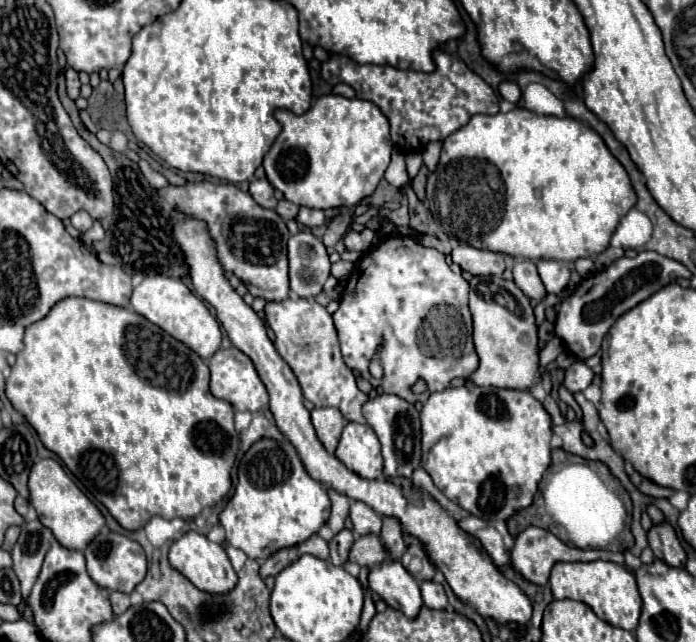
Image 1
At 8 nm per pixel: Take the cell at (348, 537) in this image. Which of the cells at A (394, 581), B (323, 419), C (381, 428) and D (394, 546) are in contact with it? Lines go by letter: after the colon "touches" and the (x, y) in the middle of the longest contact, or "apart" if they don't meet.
A: apart
B: apart
C: apart
D: apart

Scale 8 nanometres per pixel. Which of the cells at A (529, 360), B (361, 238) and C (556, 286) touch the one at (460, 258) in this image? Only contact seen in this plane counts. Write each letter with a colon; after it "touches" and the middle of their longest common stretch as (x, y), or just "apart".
A: touches (487, 275)
B: apart
C: apart

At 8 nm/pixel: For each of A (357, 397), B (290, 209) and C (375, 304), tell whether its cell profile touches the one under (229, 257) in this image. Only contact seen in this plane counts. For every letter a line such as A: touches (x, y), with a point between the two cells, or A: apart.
A: touches (279, 300)
B: touches (279, 215)
C: apart

